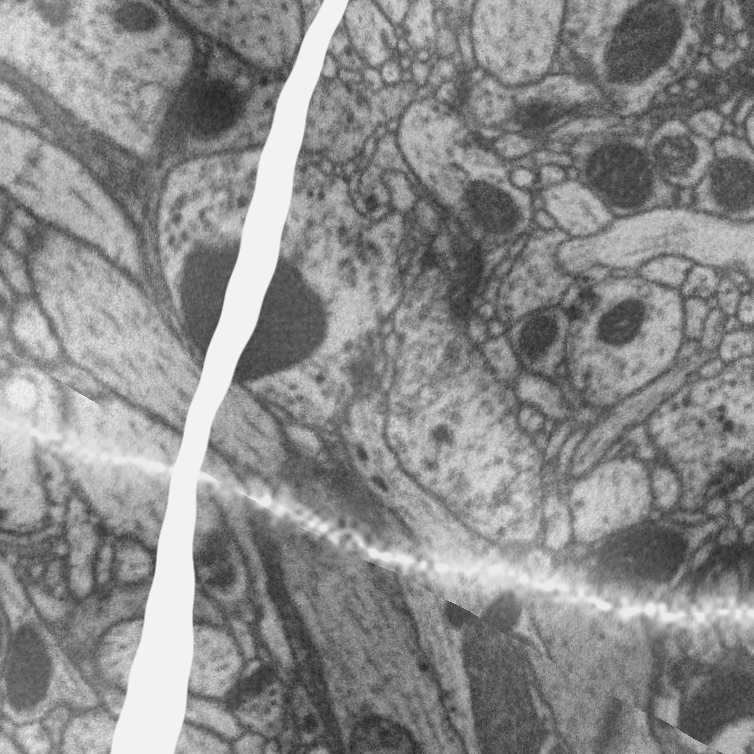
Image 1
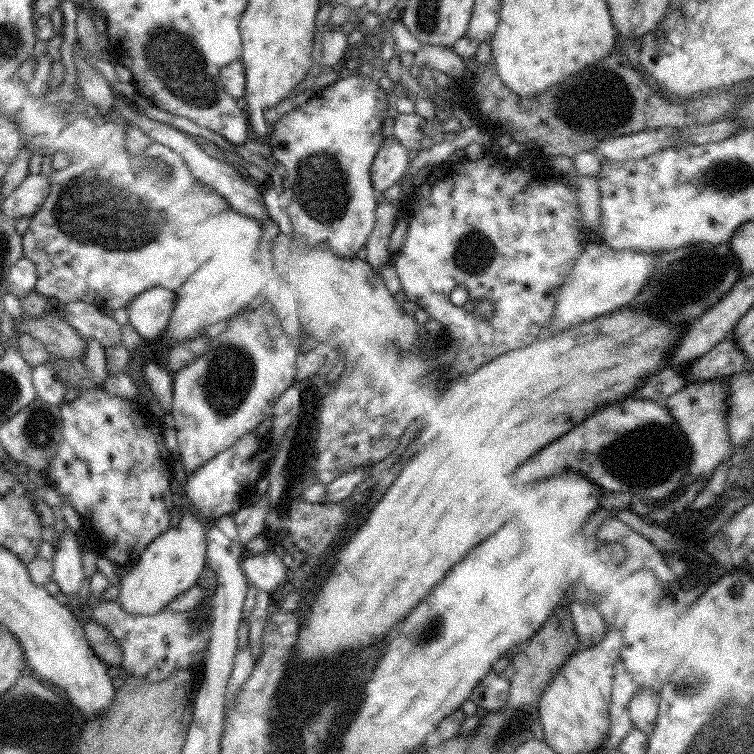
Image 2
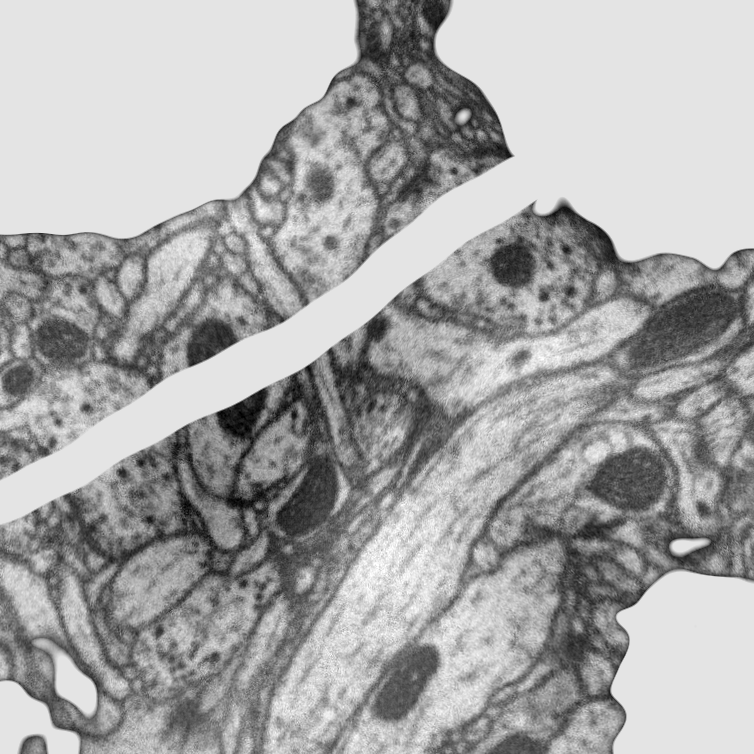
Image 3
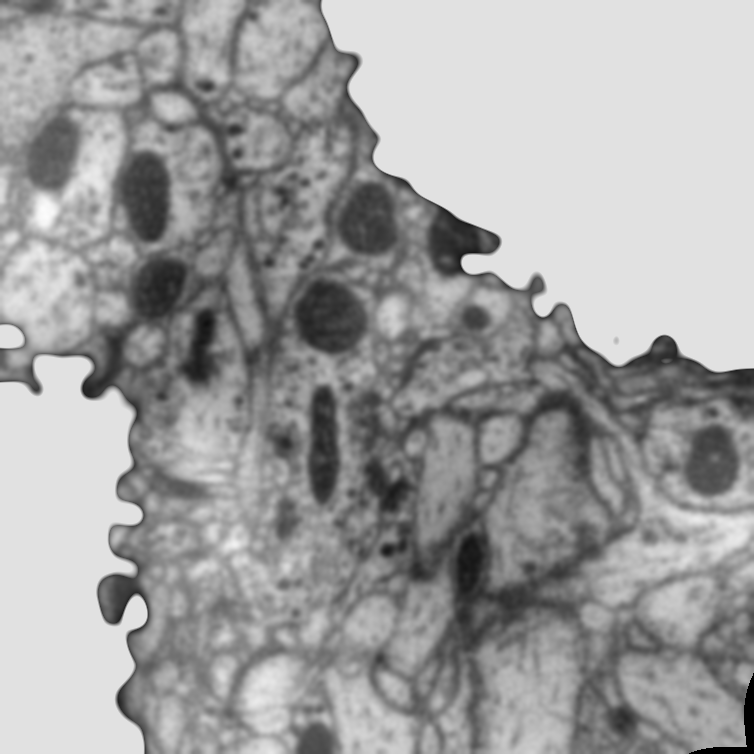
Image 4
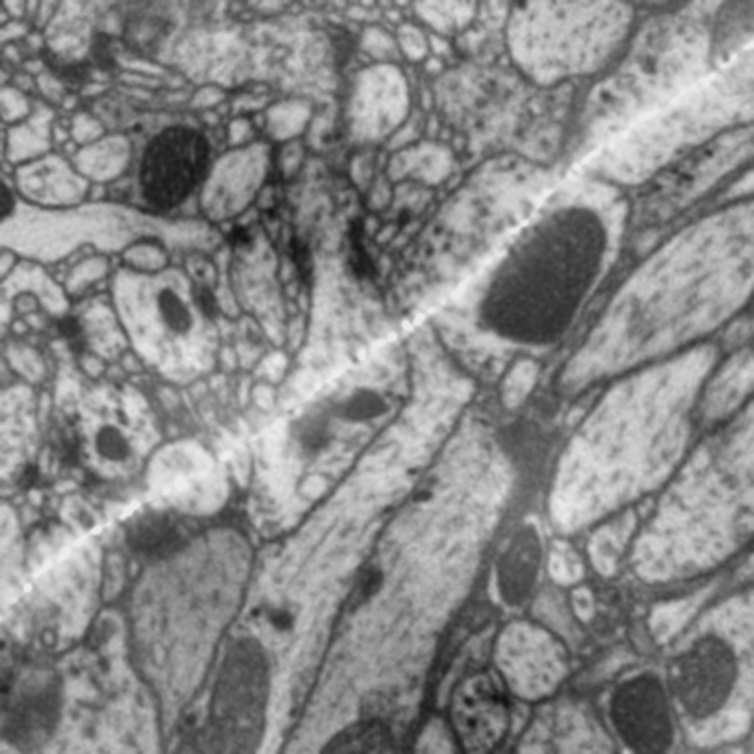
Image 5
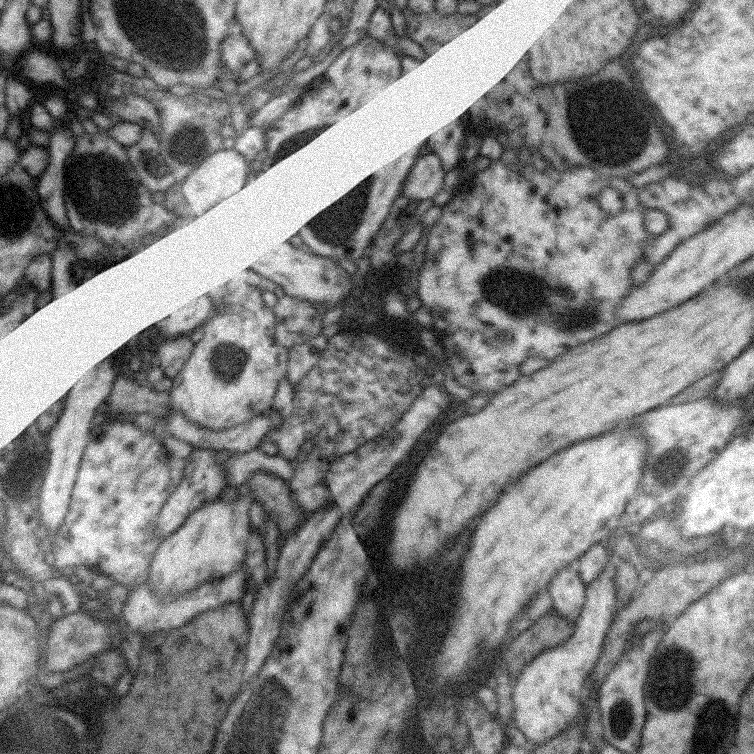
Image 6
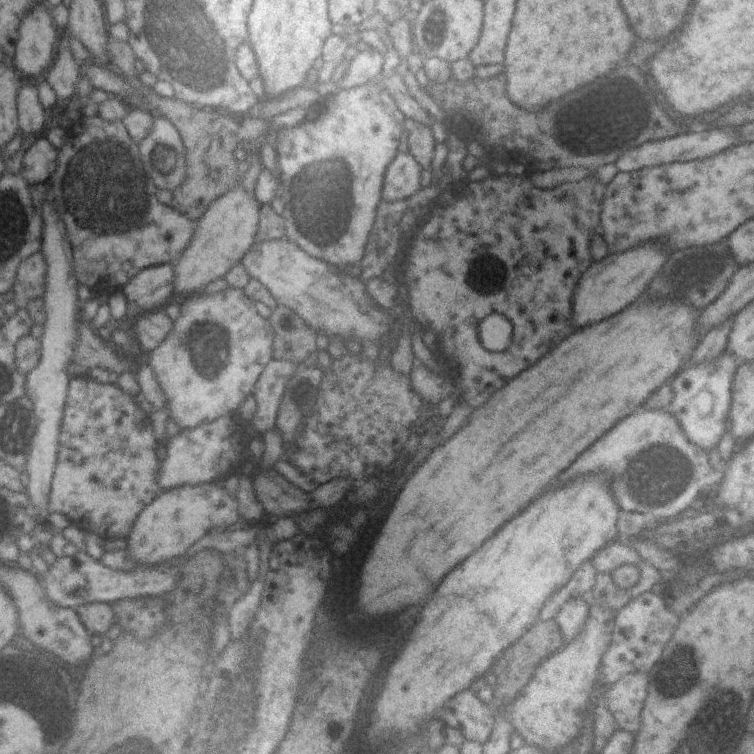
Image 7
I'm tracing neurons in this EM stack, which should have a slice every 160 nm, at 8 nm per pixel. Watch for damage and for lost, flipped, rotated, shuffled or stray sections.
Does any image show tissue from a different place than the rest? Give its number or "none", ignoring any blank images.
4

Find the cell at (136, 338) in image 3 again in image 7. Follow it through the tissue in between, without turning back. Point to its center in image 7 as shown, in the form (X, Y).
(231, 225)

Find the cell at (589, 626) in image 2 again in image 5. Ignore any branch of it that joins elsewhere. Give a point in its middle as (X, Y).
(565, 562)

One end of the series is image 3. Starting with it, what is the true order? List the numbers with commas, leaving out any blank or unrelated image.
3, 2, 7, 6, 1, 5

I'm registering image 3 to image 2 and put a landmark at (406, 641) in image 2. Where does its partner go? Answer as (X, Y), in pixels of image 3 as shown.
(396, 679)

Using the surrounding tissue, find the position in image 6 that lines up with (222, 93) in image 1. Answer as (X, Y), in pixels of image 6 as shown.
(592, 104)

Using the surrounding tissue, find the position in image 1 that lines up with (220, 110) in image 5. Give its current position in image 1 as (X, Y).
(572, 137)

